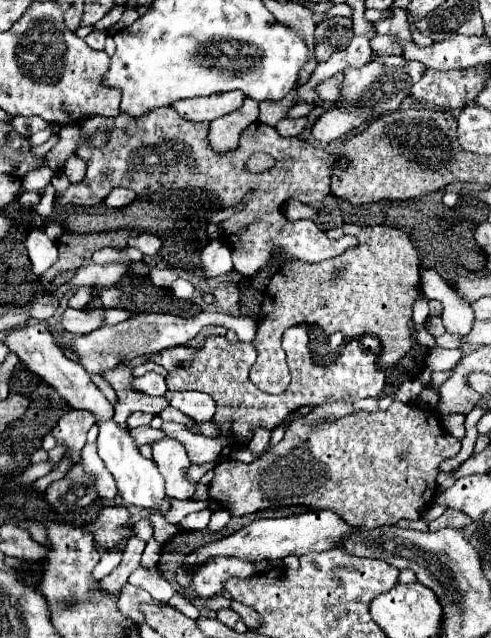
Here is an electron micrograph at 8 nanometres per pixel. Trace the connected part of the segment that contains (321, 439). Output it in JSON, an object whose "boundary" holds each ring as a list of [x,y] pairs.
{"boundary":[[[392,403],[386,411],[346,415],[338,421],[326,421],[310,427],[304,417],[292,421],[284,439],[270,447],[260,459],[244,465],[234,459],[222,461],[214,469],[210,497],[218,499],[232,515],[248,515],[282,505],[304,505],[310,509],[328,509],[352,527],[396,525],[400,519],[418,519],[436,493],[438,465],[458,455],[462,443],[450,437],[440,425],[436,411],[422,409],[414,403]]]}

